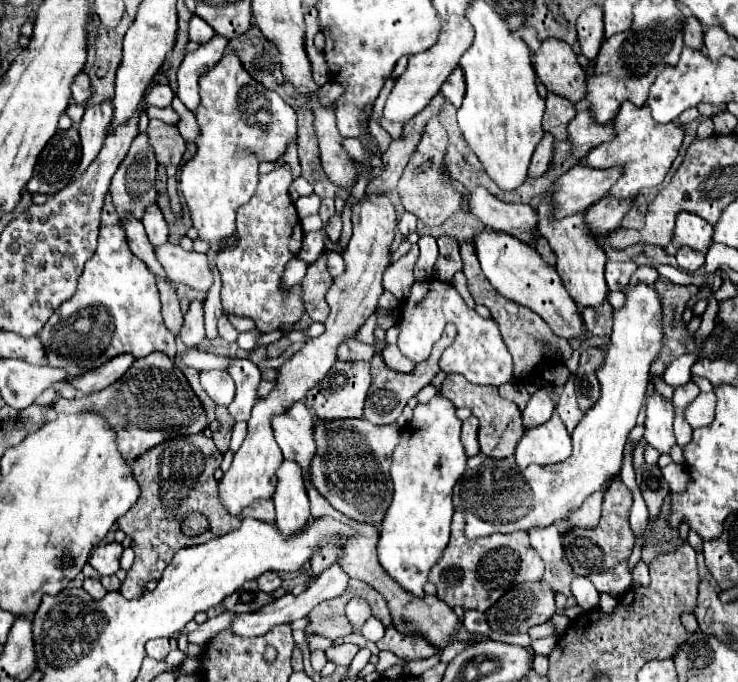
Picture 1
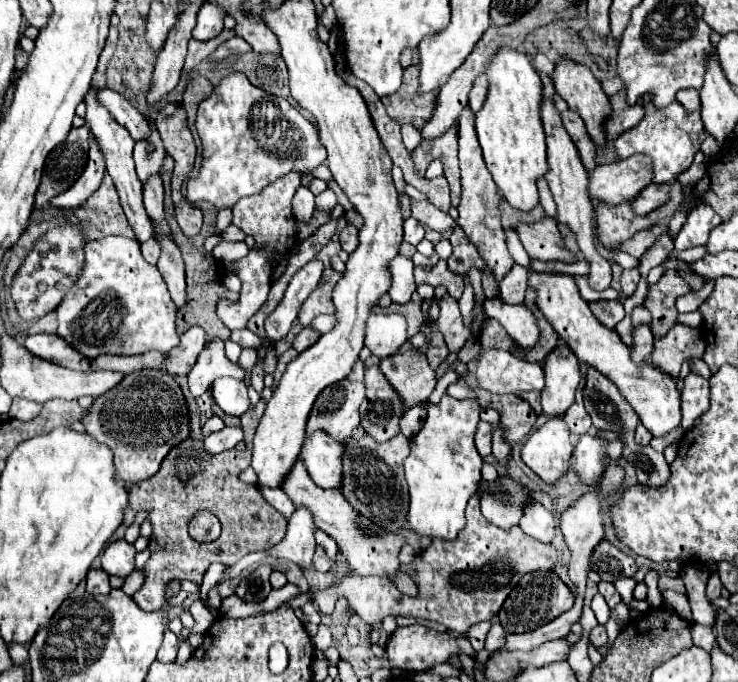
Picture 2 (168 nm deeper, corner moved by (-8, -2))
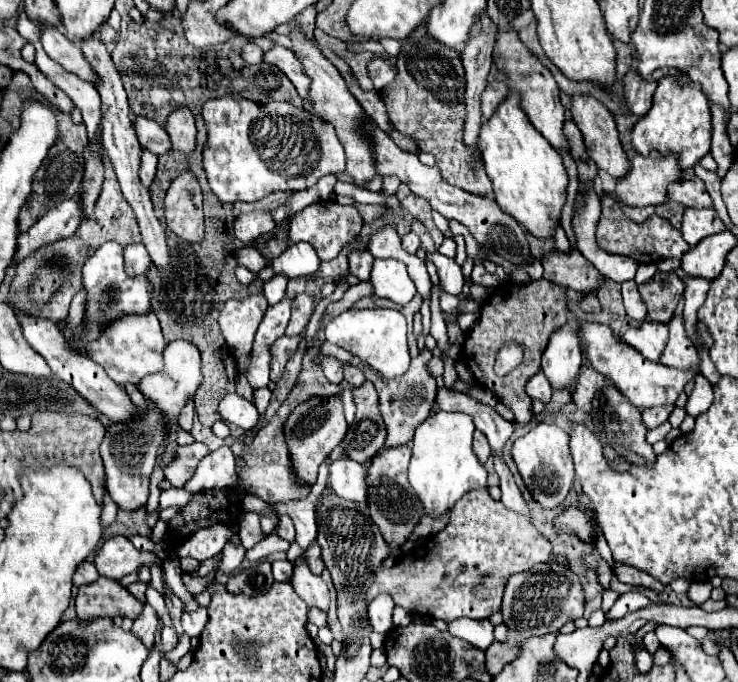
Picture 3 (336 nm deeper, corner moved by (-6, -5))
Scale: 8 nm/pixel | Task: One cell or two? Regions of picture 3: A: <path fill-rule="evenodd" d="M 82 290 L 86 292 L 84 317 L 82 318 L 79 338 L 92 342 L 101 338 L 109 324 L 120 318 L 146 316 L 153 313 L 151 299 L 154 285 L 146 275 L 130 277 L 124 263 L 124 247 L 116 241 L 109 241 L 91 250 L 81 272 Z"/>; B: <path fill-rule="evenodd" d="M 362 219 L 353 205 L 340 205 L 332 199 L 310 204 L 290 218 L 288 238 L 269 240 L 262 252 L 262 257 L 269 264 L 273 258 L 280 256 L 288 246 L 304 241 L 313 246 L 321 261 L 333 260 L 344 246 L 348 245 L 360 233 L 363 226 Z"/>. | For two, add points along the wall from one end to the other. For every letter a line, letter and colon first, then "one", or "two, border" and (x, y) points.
A: one
B: one

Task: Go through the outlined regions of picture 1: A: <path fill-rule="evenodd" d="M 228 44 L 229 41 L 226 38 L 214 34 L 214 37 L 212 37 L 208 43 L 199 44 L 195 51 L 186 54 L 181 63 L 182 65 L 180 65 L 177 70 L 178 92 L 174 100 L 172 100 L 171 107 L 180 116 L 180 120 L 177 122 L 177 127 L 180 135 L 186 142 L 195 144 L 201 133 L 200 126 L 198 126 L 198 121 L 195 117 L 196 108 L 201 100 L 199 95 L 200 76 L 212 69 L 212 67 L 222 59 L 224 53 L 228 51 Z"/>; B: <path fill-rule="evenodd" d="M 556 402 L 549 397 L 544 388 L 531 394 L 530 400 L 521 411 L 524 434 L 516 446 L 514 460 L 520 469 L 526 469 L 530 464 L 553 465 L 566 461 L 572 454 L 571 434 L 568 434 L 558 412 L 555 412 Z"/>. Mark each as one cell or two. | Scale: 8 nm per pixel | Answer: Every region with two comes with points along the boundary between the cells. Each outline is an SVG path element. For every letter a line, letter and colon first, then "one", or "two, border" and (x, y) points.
A: two, border (176, 96), (184, 105), (194, 114)
B: two, border (554, 411), (544, 422), (525, 430)

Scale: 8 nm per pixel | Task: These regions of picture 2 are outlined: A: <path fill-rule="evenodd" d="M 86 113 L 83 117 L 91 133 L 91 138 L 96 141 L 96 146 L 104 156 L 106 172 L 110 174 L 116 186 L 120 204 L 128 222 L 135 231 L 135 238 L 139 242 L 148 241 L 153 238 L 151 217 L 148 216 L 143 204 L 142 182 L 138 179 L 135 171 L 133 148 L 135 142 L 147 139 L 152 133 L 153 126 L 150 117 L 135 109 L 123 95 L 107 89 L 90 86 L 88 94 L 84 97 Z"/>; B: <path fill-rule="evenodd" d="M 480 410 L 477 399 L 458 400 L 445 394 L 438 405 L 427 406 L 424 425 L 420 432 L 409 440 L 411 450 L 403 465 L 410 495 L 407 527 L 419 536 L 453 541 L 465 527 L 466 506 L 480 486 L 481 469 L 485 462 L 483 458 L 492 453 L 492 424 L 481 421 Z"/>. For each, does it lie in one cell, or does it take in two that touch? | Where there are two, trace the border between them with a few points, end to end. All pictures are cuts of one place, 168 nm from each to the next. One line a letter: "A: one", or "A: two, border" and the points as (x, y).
A: two, border (99, 89), (96, 93), (98, 101), (135, 141)
B: two, border (480, 420), (474, 433), (474, 445), (483, 457)

